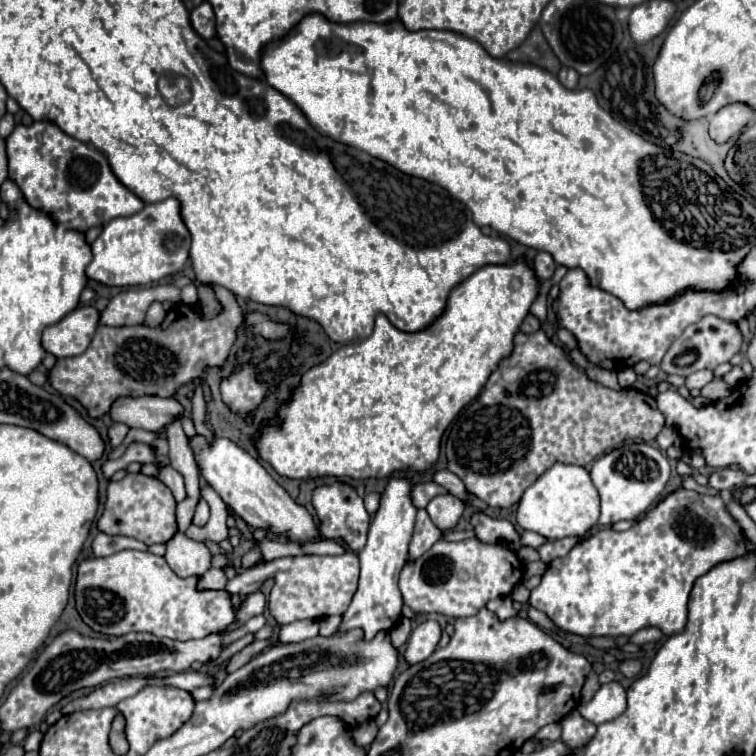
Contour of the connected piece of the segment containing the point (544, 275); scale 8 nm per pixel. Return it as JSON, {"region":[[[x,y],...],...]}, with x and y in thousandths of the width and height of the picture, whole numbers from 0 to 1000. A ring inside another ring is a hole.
{"region":[[[713,333],[708,339],[708,344],[705,344],[705,354],[708,354],[708,360],[710,360],[710,365],[716,370],[726,370],[731,365],[731,360],[734,360],[734,352],[737,349],[734,349],[734,344],[731,344],[731,339],[726,333]]]}

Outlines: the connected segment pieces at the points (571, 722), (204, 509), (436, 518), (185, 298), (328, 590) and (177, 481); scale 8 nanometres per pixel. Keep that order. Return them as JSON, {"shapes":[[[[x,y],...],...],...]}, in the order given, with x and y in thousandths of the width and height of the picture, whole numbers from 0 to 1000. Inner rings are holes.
{"shapes":[[[[763,939],[753,942],[745,952],[742,952],[742,960],[745,960],[745,974],[742,979],[755,987],[755,989],[766,989],[771,992],[779,979],[787,974],[787,958],[782,958],[779,952],[774,952],[771,947],[766,947]]],[[[263,661],[261,672],[258,672],[258,685],[255,685],[255,693],[269,696],[269,693],[274,693],[274,688],[276,688],[276,669],[274,669],[274,664],[271,664],[271,661]]],[[[575,656],[575,661],[570,661],[570,667],[565,667],[565,677],[573,688],[573,693],[583,701],[583,704],[591,704],[591,701],[599,701],[610,685],[615,675],[615,667],[612,661],[602,659],[602,656]]],[[[251,374],[239,382],[239,397],[237,402],[243,401],[245,403],[255,405],[261,397],[261,380],[258,376]]],[[[459,730],[451,735],[366,738],[366,741],[337,746],[327,754],[319,754],[308,767],[300,770],[298,780],[306,786],[332,786],[343,780],[348,770],[356,765],[364,767],[358,778],[358,815],[366,828],[377,828],[403,817],[425,820],[430,815],[454,812],[462,804],[467,786],[472,783],[475,743],[472,743],[472,733],[467,730]]],[[[226,616],[213,619],[208,632],[229,651],[229,656],[231,656],[234,664],[242,661],[242,656],[245,656],[245,640],[242,640],[242,630],[237,630],[237,624],[231,619],[226,619]]]]}

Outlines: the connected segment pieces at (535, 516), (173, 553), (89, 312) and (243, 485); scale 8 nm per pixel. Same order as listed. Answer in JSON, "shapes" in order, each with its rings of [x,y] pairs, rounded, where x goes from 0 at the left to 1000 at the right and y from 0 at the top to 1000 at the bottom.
{"shapes":[[[[734,614],[718,630],[700,643],[684,672],[684,693],[692,701],[710,704],[724,714],[739,714],[747,709],[769,712],[792,685],[792,651],[784,643],[779,624],[771,616]]],[[[234,704],[221,720],[218,741],[224,751],[239,762],[269,762],[279,751],[279,730],[269,717],[258,717],[245,706]]],[[[120,402],[104,405],[57,439],[57,460],[75,474],[104,471],[120,455],[128,429],[131,429],[128,407]]],[[[263,574],[250,579],[250,590],[258,601],[266,630],[295,659],[295,664],[332,698],[356,698],[364,706],[374,706],[388,717],[422,714],[422,701],[414,693],[411,680],[396,669],[358,630],[356,624],[321,593],[303,579],[282,579],[279,585]]]]}

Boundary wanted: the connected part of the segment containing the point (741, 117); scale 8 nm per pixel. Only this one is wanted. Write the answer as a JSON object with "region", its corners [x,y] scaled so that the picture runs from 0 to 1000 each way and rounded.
{"region":[[[983,135],[962,138],[940,153],[938,177],[946,188],[962,188],[964,183],[975,183],[993,156],[996,156],[996,146],[988,138]]]}

